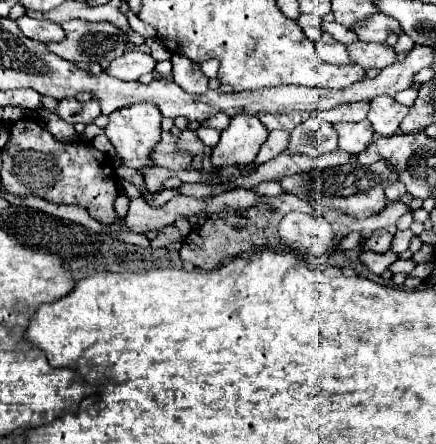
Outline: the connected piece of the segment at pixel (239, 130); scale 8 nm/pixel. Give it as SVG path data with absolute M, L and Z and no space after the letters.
M237 116L229 128L221 132L221 140L213 148L215 164L239 164L247 166L255 160L261 144L267 140L267 128L259 118Z

